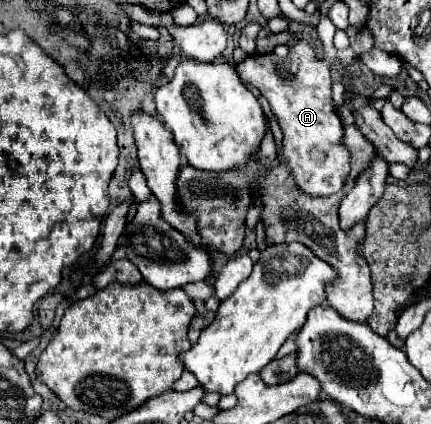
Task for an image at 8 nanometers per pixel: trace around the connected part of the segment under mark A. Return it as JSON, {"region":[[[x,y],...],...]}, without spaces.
{"region":[[[297,42],[287,58],[279,58],[275,54],[257,54],[257,56],[247,56],[239,66],[237,72],[243,82],[253,84],[261,96],[265,96],[271,104],[273,114],[279,118],[279,126],[283,130],[283,152],[279,160],[287,164],[297,180],[299,190],[311,196],[327,196],[335,194],[341,190],[347,174],[349,174],[349,154],[347,148],[341,144],[343,138],[343,126],[341,118],[337,116],[337,110],[331,104],[331,74],[329,66],[325,66],[313,48],[307,42]]]}

